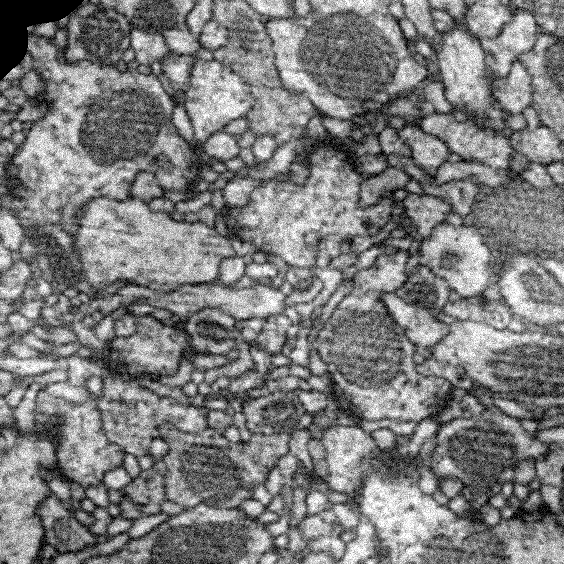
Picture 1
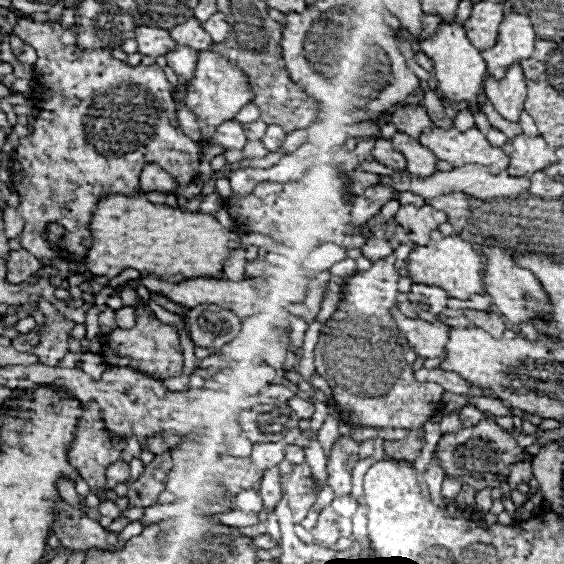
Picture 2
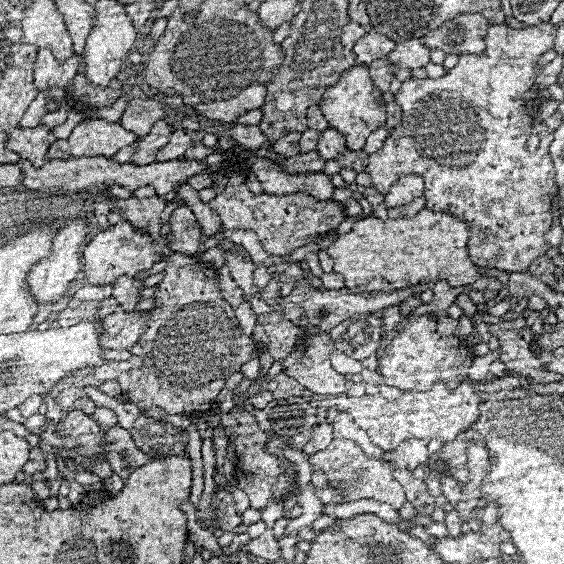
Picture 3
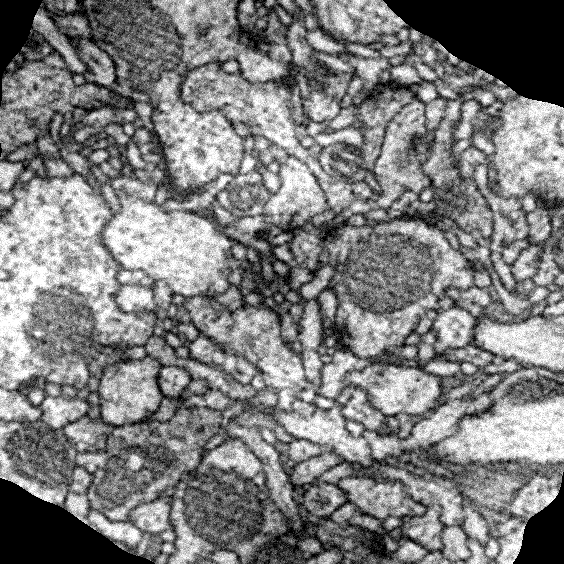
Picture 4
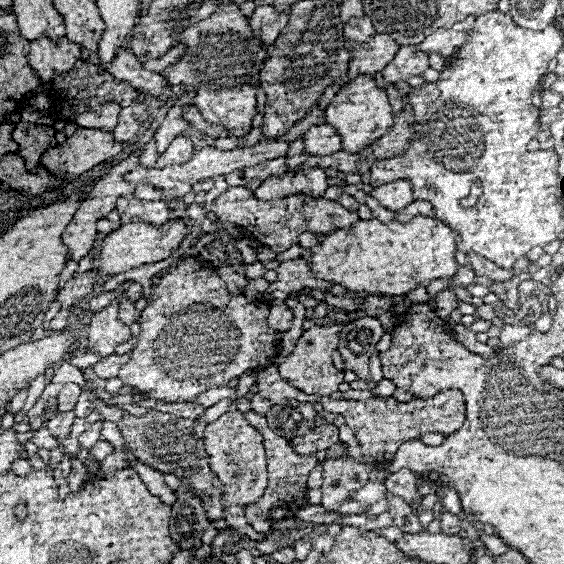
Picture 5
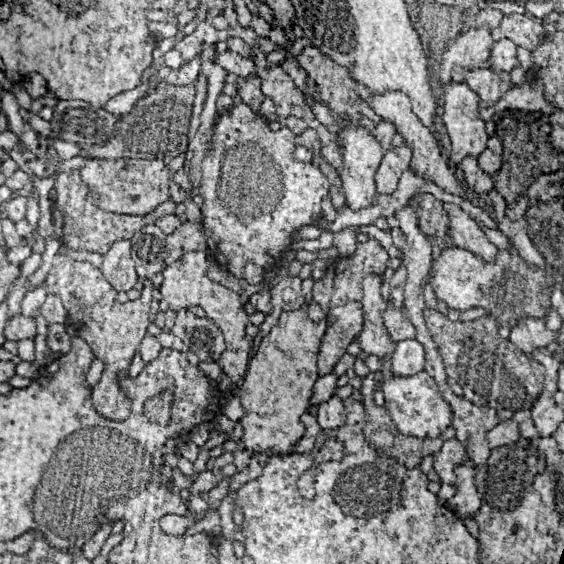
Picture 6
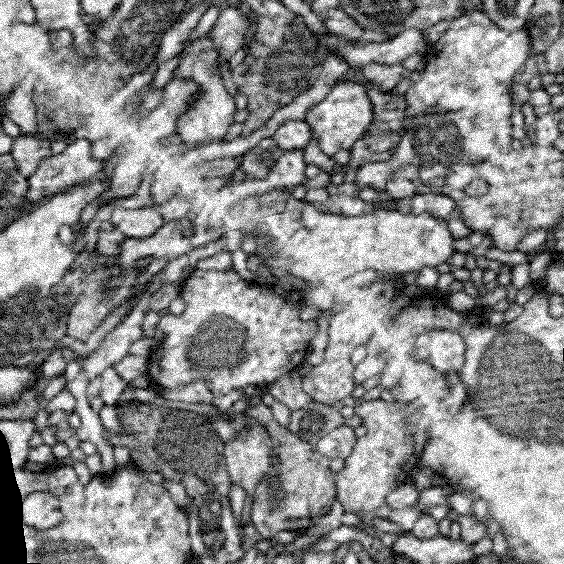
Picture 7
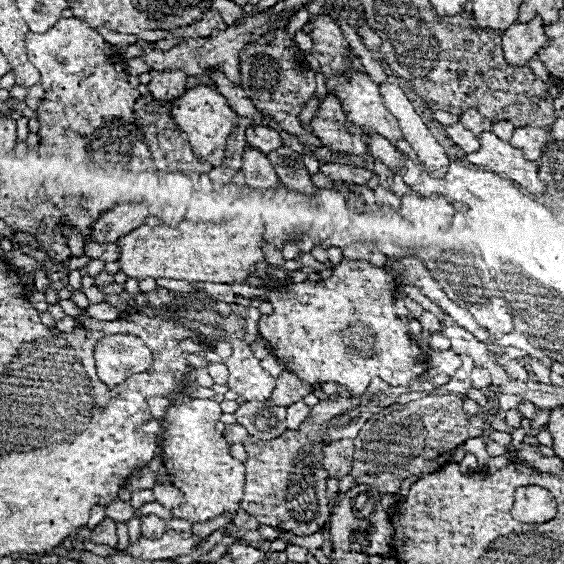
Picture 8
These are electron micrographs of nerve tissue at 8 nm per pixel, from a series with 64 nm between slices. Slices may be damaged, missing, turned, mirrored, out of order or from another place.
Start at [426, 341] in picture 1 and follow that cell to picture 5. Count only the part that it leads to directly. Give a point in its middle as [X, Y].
[106, 331]

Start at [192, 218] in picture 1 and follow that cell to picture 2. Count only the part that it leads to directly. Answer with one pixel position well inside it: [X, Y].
[212, 203]

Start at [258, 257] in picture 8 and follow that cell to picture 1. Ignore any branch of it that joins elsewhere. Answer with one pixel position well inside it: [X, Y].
[117, 240]

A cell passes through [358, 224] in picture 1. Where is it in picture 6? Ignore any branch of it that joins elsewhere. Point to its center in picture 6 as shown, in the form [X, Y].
[339, 294]

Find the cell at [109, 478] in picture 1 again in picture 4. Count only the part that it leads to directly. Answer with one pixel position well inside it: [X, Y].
[246, 15]

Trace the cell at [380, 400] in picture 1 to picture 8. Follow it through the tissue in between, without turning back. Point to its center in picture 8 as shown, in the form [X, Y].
[340, 331]

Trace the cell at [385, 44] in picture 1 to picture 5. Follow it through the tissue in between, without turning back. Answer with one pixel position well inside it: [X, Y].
[223, 61]

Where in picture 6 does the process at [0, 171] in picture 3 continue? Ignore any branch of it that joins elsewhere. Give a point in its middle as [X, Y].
[486, 16]

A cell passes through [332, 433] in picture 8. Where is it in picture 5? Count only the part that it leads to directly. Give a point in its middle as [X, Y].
[287, 491]

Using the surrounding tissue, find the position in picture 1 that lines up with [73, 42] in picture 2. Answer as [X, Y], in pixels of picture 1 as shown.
[69, 51]

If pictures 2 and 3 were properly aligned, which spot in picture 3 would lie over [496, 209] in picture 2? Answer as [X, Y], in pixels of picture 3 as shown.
[63, 200]

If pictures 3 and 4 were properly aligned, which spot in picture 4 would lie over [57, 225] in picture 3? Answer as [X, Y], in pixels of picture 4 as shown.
[447, 445]

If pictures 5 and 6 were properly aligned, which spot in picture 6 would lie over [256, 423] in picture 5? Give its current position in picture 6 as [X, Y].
[155, 216]

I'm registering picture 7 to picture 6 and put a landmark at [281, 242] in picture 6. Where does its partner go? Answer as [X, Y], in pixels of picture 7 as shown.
[267, 297]

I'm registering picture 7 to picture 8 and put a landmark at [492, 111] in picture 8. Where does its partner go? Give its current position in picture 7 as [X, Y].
[73, 121]

